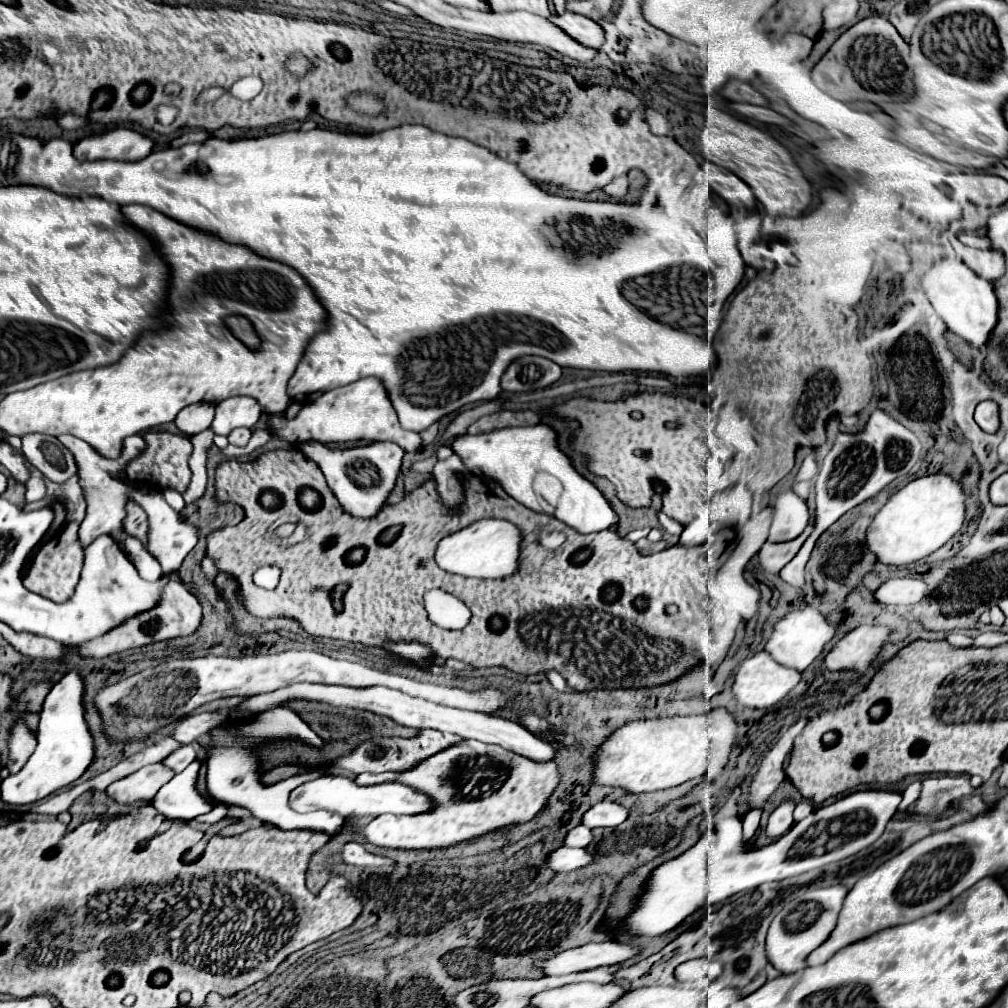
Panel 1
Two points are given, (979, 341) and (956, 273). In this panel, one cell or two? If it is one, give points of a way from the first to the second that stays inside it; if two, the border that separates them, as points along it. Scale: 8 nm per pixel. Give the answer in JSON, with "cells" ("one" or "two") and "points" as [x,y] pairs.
{"cells":"one","points":[[967,326]]}

